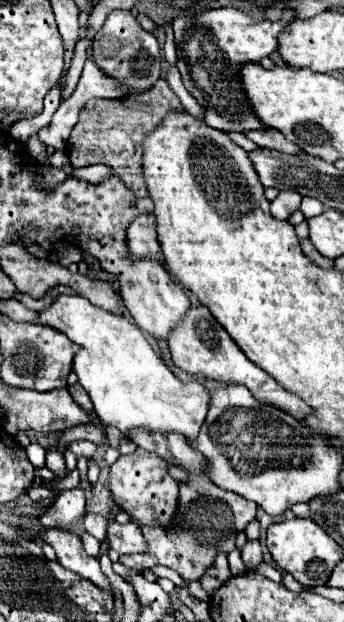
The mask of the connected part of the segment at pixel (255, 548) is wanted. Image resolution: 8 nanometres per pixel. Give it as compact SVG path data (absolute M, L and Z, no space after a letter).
M248 540L242 548L242 562L246 564L246 568L254 568L262 562L262 548L258 540Z

